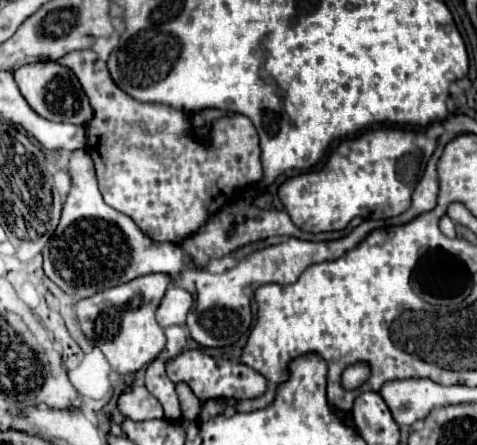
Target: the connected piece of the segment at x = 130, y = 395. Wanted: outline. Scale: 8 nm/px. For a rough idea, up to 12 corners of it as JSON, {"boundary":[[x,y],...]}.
{"boundary":[[137,381],[117,399],[119,411],[133,419],[159,419],[161,403]]}

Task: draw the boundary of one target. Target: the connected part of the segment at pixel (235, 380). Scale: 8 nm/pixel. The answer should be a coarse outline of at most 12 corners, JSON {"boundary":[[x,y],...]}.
{"boundary":[[201,349],[167,363],[201,403],[257,399],[267,379],[249,365],[213,359]]}

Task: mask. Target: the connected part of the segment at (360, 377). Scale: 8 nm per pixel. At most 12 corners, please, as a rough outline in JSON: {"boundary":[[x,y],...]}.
{"boundary":[[365,363],[347,367],[343,387],[357,389],[369,377]]}

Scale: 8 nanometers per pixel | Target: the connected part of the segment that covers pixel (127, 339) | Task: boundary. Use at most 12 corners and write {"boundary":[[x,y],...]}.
{"boundary":[[149,273],[77,301],[85,337],[119,375],[167,337],[155,311],[173,279]]}

